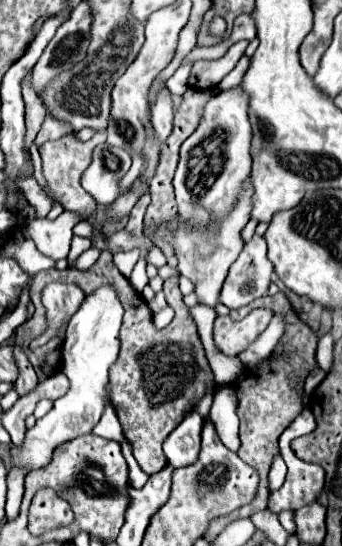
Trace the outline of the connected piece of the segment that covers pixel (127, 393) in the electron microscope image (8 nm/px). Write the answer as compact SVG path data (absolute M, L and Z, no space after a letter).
M104 250L98 262L88 270L52 268L52 270L38 272L30 284L30 298L32 298L32 304L36 306L36 312L22 326L18 326L16 342L26 352L40 382L58 370L58 358L62 358L62 340L58 336L38 350L28 348L28 344L46 329L46 309L42 306L40 292L50 282L76 284L82 288L84 294L96 292L96 288L102 284L110 284L118 290L118 298L124 306L124 324L122 324L122 334L120 334L120 340L122 340L120 356L116 364L110 368L110 400L124 428L124 436L132 444L134 458L138 460L140 468L146 474L160 472L166 466L166 460L162 458L162 442L182 422L182 418L198 404L198 400L206 394L206 388L210 384L216 384L212 368L206 360L196 324L190 318L188 306L184 304L182 294L178 290L178 282L176 282L176 296L174 298L170 296L170 300L176 300L176 306L174 306L176 316L170 322L170 326L156 330L152 324L152 312L148 304L144 302L140 294L134 292L130 282L118 272L118 268L112 262L112 254L108 250Z

